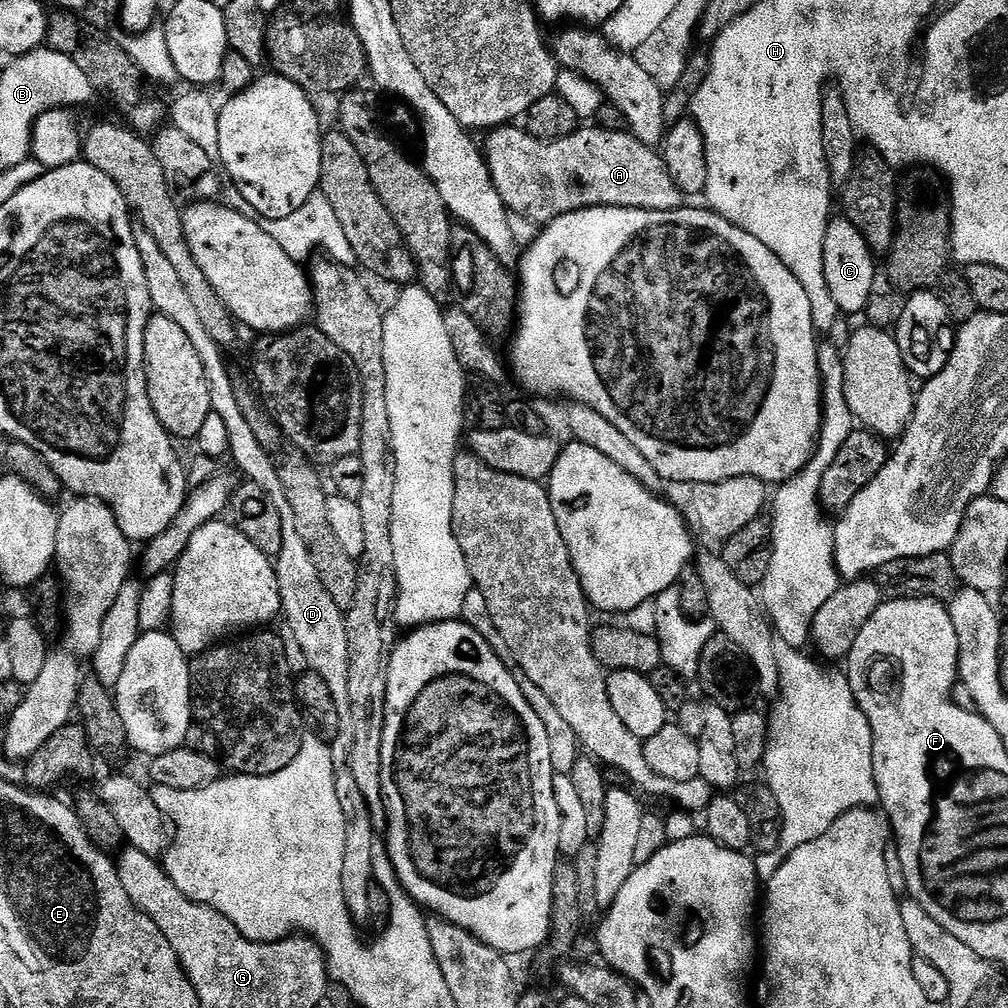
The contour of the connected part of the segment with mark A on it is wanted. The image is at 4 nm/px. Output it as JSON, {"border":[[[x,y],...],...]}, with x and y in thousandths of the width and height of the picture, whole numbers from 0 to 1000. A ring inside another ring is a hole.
{"border":[[[497,125],[483,132],[484,147],[479,148],[486,177],[505,211],[526,216],[533,224],[543,224],[555,214],[578,206],[640,206],[646,210],[668,210],[680,205],[681,195],[665,177],[658,154],[652,148],[633,141],[626,131],[606,131],[594,125],[576,125],[562,137],[535,139],[519,126]]]}

